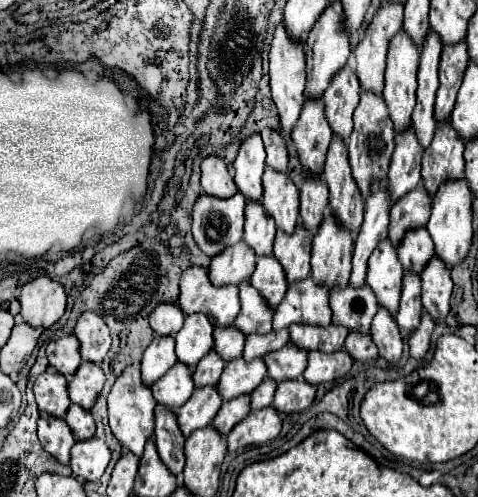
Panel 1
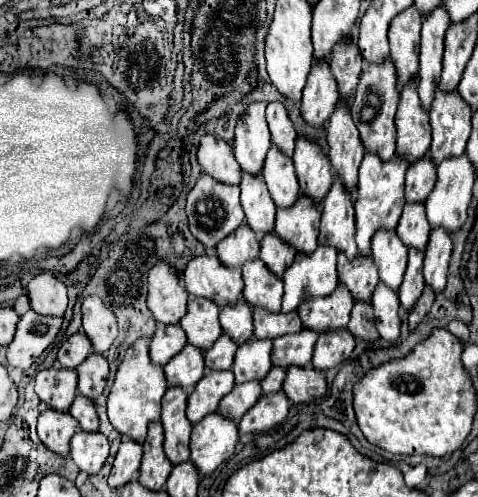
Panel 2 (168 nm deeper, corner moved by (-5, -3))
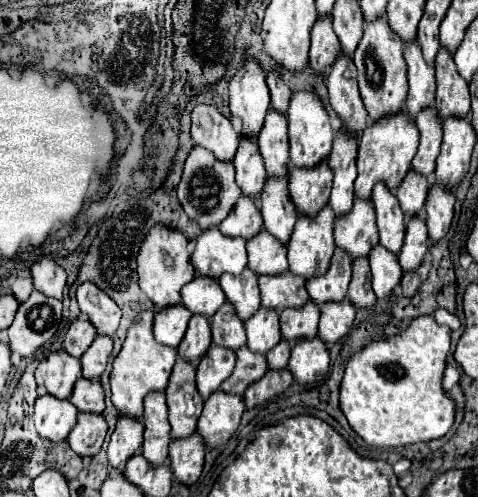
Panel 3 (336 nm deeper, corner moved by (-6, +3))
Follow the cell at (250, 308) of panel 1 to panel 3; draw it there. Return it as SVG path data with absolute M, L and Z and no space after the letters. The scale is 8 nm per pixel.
M260 232L260 236L254 236L246 242L248 248L248 268L256 276L278 276L288 272L288 260L286 260L286 248L282 244L276 244L268 232Z

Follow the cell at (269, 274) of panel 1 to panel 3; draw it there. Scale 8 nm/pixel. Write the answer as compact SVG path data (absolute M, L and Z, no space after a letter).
M266 180L264 192L260 196L260 212L264 218L264 228L284 246L290 242L294 224L298 220L294 204L288 196L286 182L288 180Z

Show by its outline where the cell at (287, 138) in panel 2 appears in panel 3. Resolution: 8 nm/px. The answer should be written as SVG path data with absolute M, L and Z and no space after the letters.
M270 72L266 76L266 82L268 82L268 88L270 88L270 96L272 96L272 108L276 112L286 114L288 112L288 106L290 106L292 92L288 90L288 86L274 72Z

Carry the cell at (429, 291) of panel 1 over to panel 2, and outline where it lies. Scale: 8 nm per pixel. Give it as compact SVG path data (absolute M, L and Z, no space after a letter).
M433 228L429 234L429 246L425 252L425 264L423 264L423 276L425 282L435 290L441 292L447 282L447 268L451 260L451 236L447 230Z

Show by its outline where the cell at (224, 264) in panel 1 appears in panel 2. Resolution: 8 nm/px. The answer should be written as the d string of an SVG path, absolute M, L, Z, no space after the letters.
M247 224L239 226L235 234L229 234L223 242L219 242L217 254L227 266L241 266L259 256L259 238Z

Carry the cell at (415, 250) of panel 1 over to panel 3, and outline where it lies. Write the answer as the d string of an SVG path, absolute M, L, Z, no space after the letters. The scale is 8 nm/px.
M408 172L408 176L404 178L404 184L400 184L400 188L396 190L396 198L400 202L400 208L406 216L406 220L418 216L426 204L428 198L428 178L424 176L412 176L412 172Z

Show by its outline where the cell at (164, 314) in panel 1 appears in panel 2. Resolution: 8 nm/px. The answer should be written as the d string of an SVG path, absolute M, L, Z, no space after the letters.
M161 260L147 272L147 306L157 322L179 324L187 312L187 298L179 272L171 264Z

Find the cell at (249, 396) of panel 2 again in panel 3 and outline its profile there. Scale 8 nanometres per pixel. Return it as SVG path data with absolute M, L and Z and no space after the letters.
M248 346L240 348L240 352L236 352L236 358L238 358L236 368L232 376L220 386L220 390L242 396L250 384L254 384L266 374L268 368L266 368L266 356L256 356L254 352L248 352Z

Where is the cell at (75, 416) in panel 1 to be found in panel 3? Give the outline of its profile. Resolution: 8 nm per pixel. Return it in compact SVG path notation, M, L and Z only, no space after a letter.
M78 378L78 382L74 384L74 392L70 396L70 402L80 412L102 414L104 412L104 390L102 390L100 382L90 382L90 380Z

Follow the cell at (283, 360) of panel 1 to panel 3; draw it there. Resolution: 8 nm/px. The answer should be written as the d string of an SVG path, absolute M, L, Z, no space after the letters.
M310 302L304 308L300 308L300 312L296 312L294 308L286 308L284 312L280 312L282 338L290 344L296 344L298 340L316 338L318 318L320 318L320 310L316 308L316 304Z

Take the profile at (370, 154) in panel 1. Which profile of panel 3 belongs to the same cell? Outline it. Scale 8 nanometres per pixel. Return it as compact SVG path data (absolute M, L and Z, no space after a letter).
M384 18L384 20L376 20L376 24L366 24L358 50L352 56L352 60L358 68L360 96L362 96L364 108L372 122L378 122L386 116L400 114L404 108L408 80L406 80L406 62L402 56L402 48L404 48L402 40L390 30L390 26Z

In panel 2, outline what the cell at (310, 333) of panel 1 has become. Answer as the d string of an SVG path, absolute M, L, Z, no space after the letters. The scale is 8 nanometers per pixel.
M339 282L335 294L329 294L327 298L313 298L311 302L303 302L303 306L299 306L297 312L303 320L303 326L315 332L327 332L327 330L345 328L349 322L351 308L353 308L351 292L347 290L347 286Z

